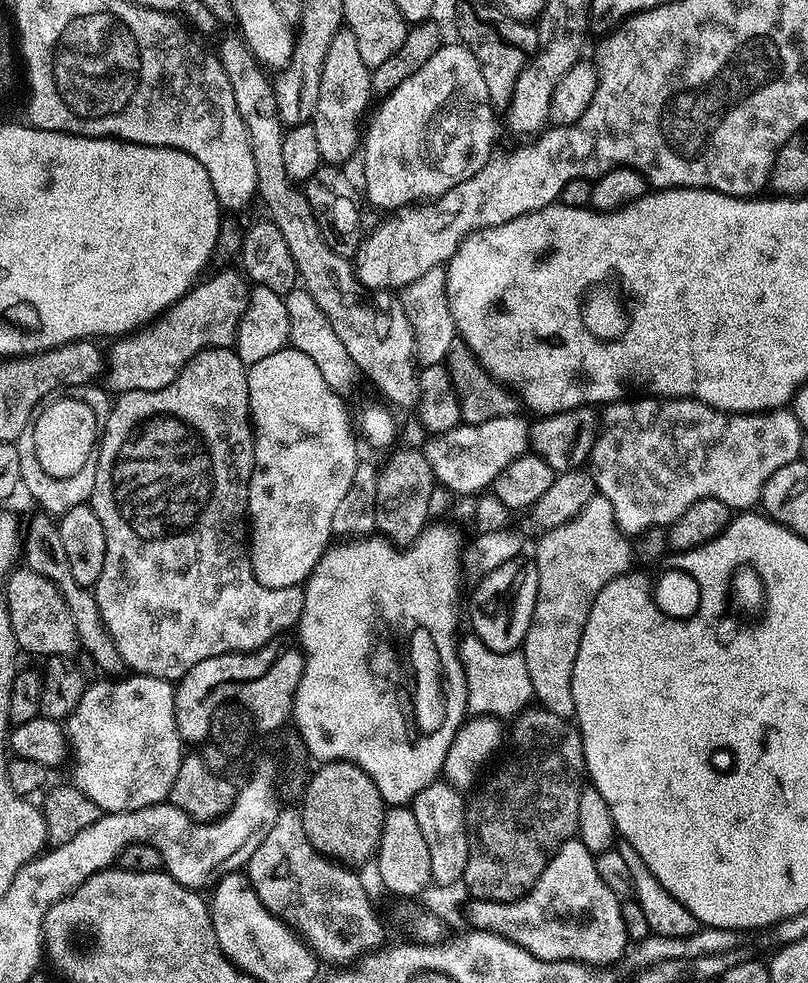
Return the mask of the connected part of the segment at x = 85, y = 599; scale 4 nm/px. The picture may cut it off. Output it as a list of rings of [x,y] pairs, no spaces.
[[[39,514],[32,520],[32,525],[27,525],[26,539],[22,544],[22,560],[27,568],[42,574],[46,579],[52,580],[58,586],[66,606],[72,612],[72,617],[78,630],[80,648],[85,652],[104,674],[120,674],[125,671],[126,665],[122,654],[118,654],[118,646],[114,646],[114,638],[110,630],[102,622],[102,614],[98,610],[95,595],[89,589],[78,586],[70,574],[70,561],[66,558],[66,549],[62,547],[62,538],[57,521],[51,515]]]

